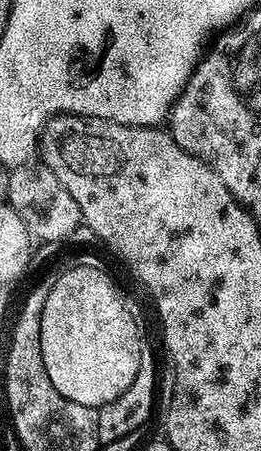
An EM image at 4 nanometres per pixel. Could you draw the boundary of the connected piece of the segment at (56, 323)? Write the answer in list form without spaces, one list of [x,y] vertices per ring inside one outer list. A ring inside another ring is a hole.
[[[70,267],[44,295],[40,353],[56,393],[95,409],[116,401],[136,380],[144,352],[138,323],[120,288],[98,267]]]

